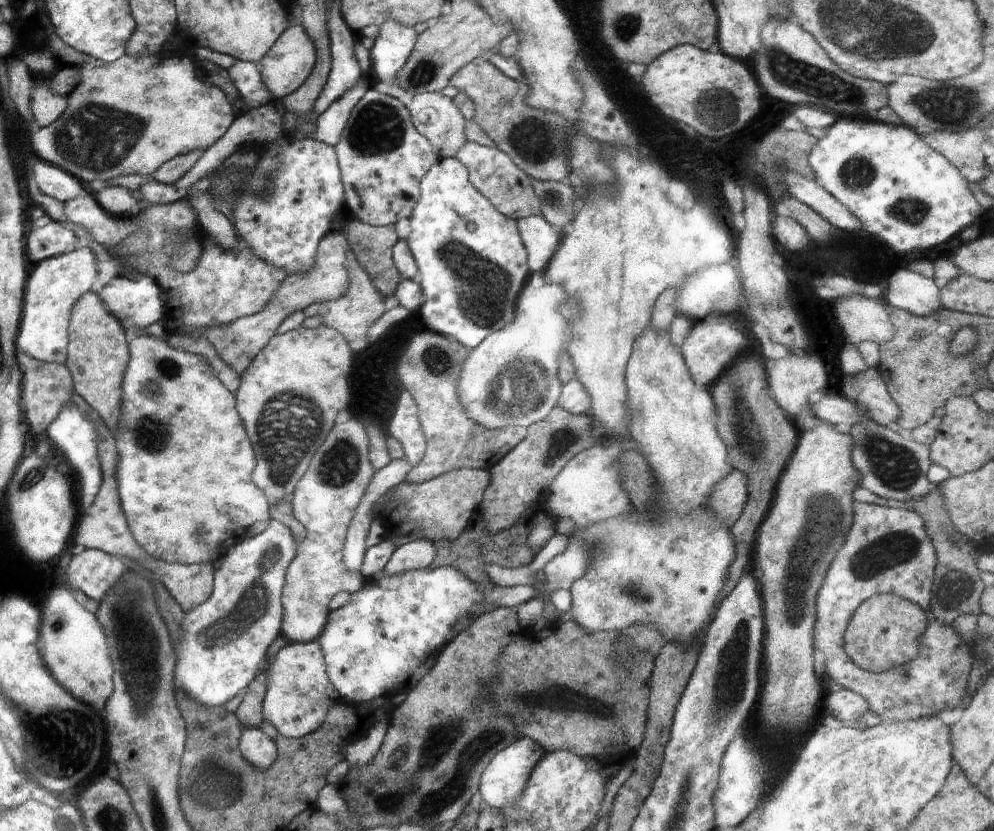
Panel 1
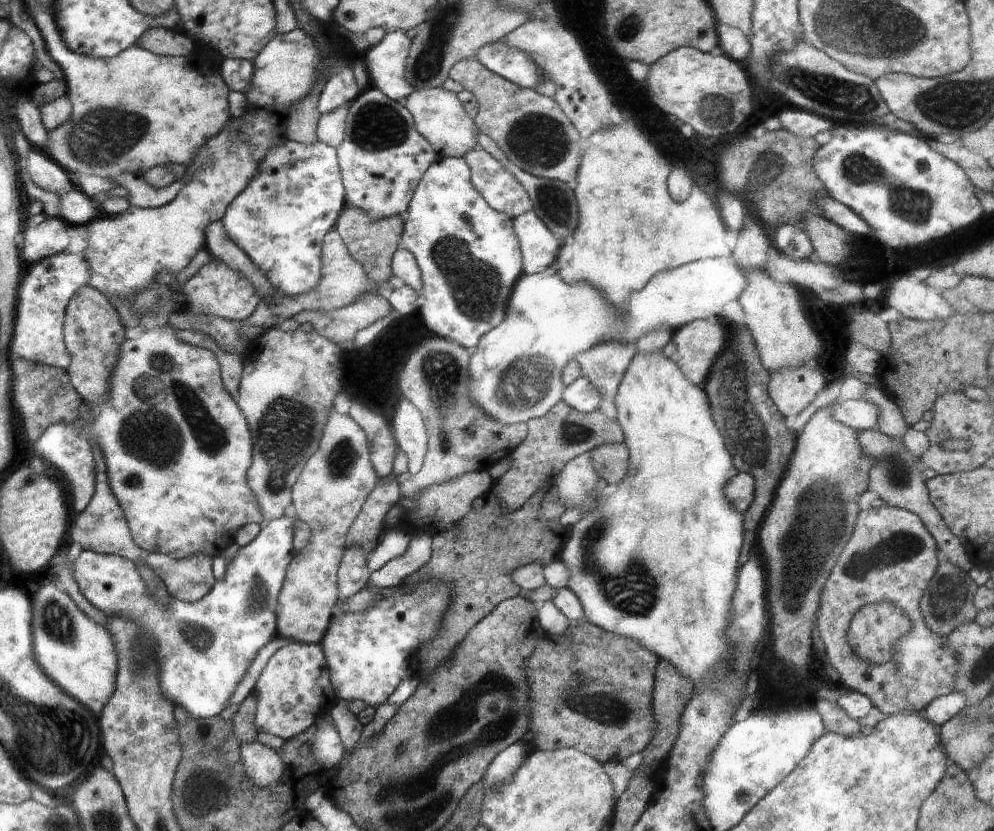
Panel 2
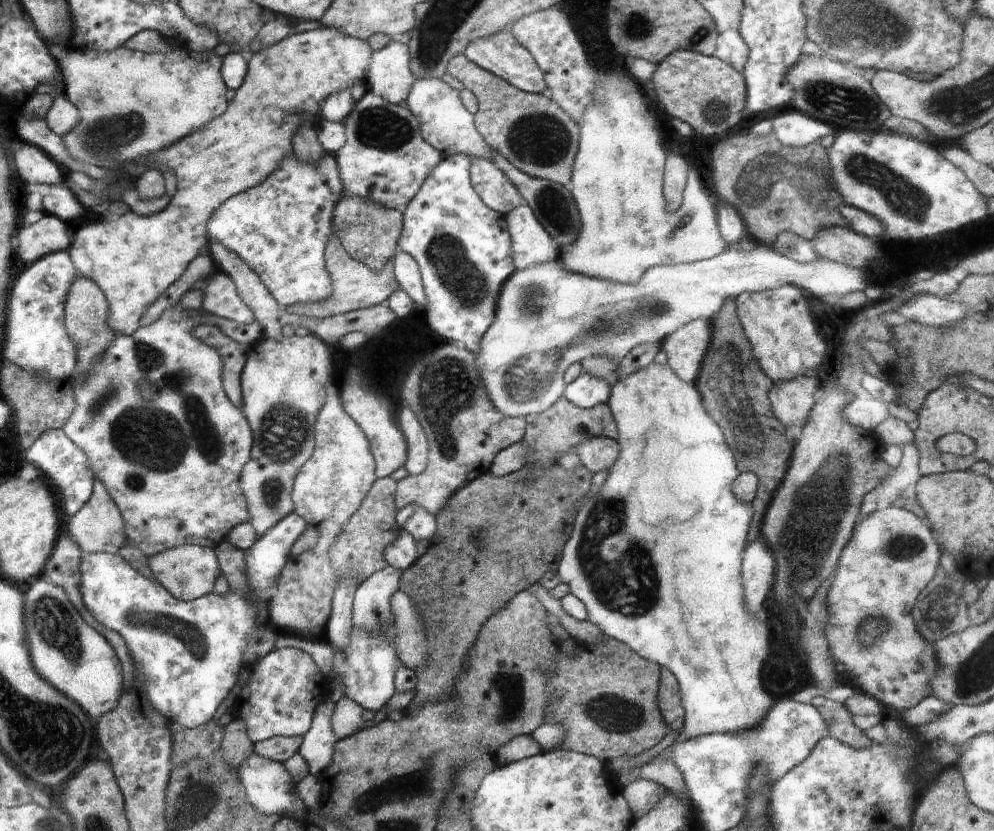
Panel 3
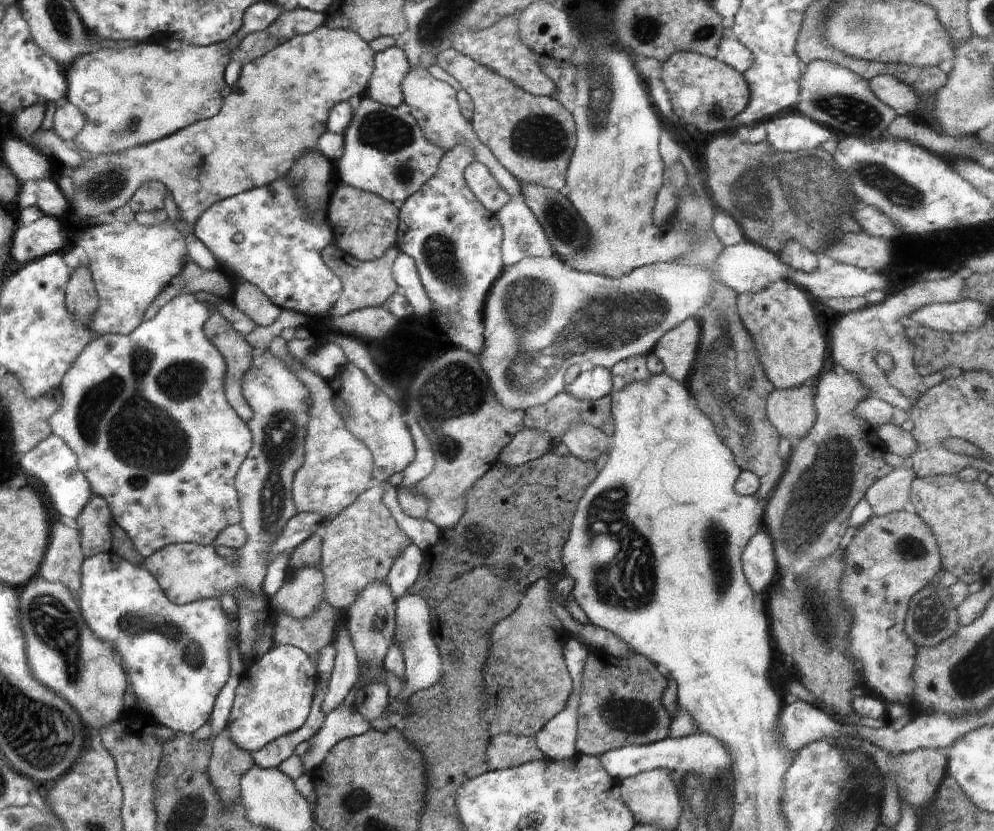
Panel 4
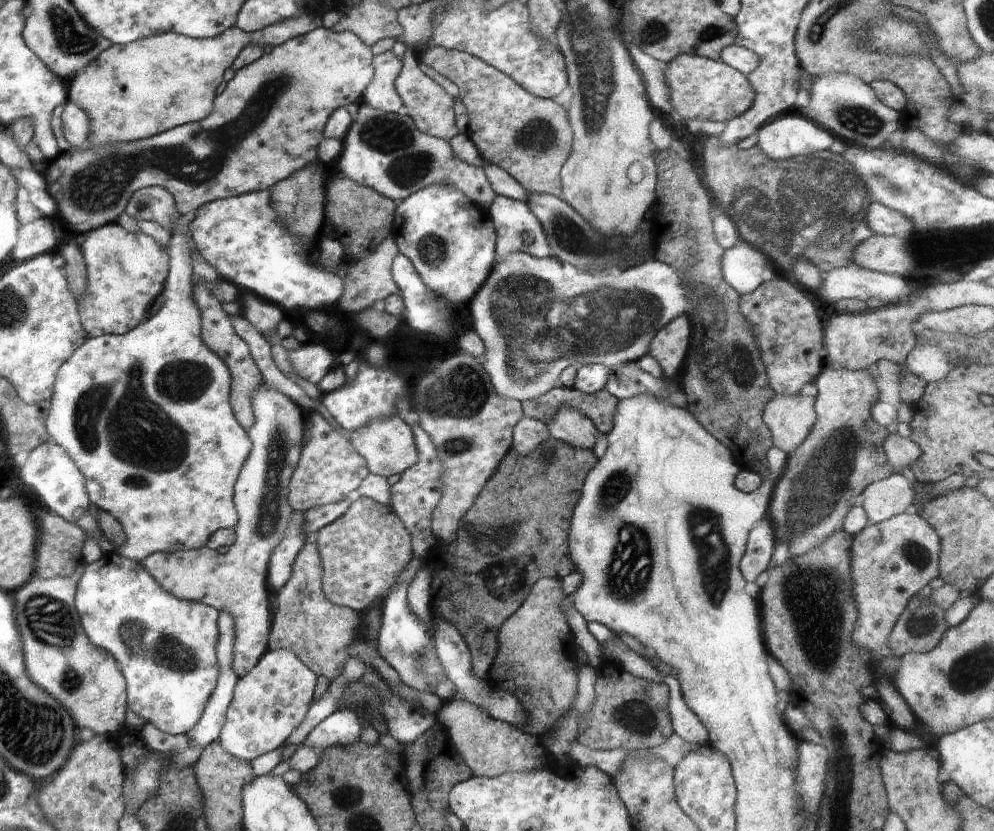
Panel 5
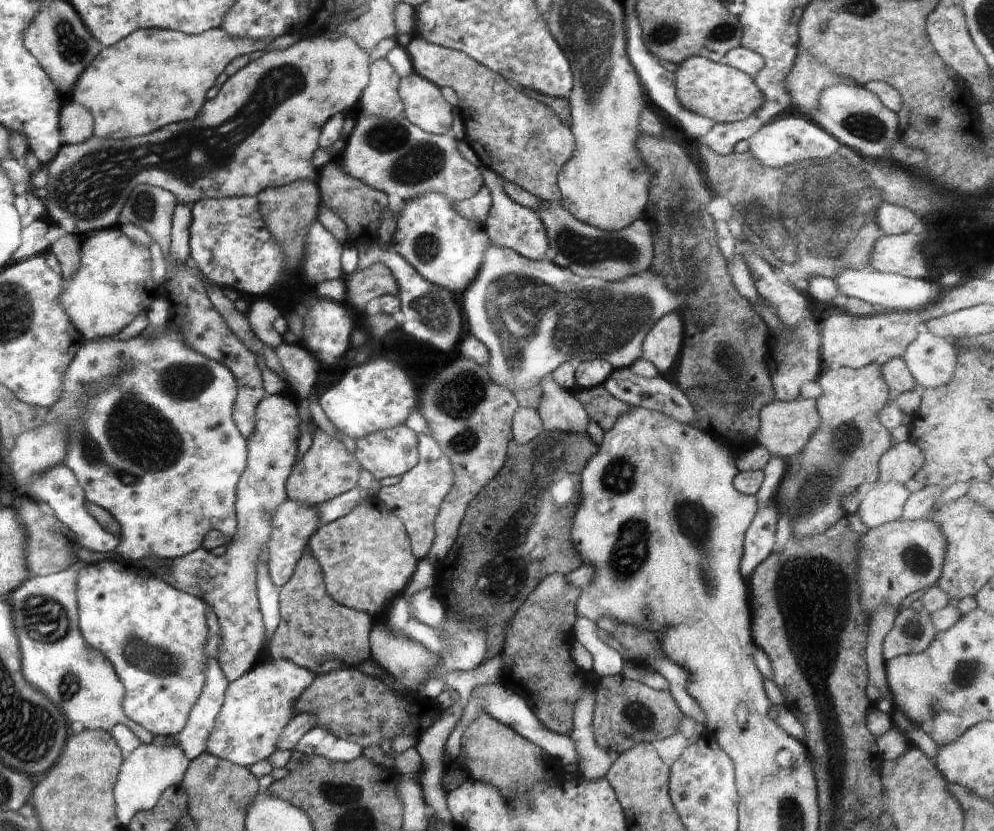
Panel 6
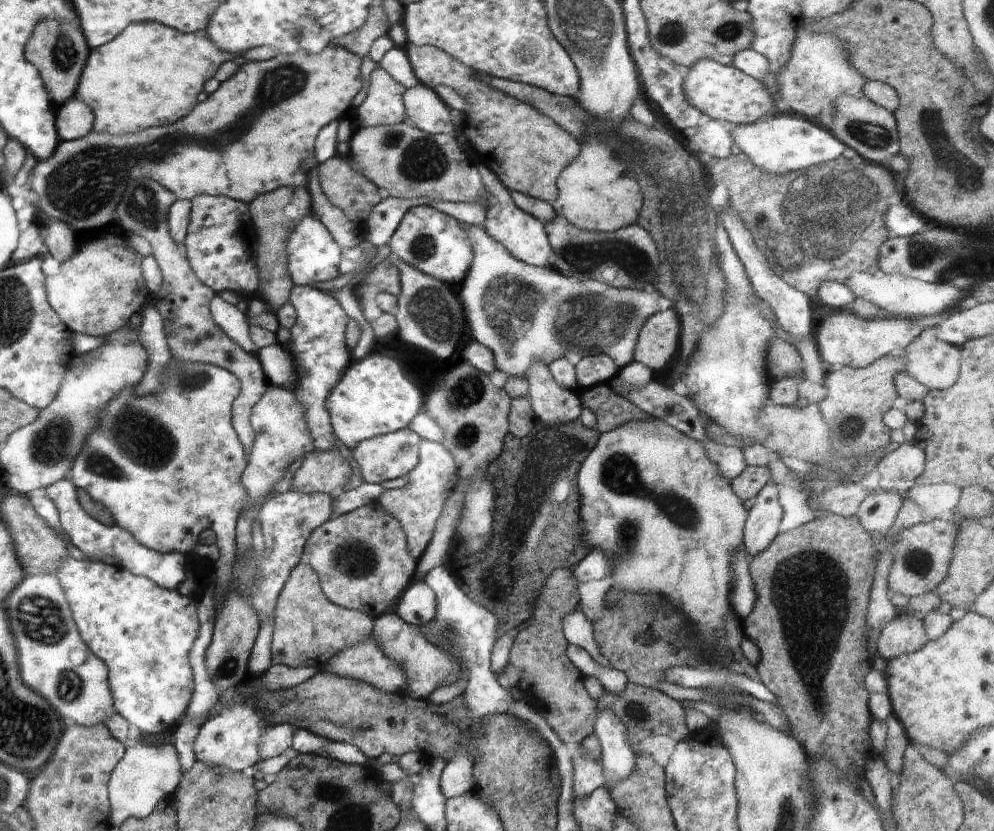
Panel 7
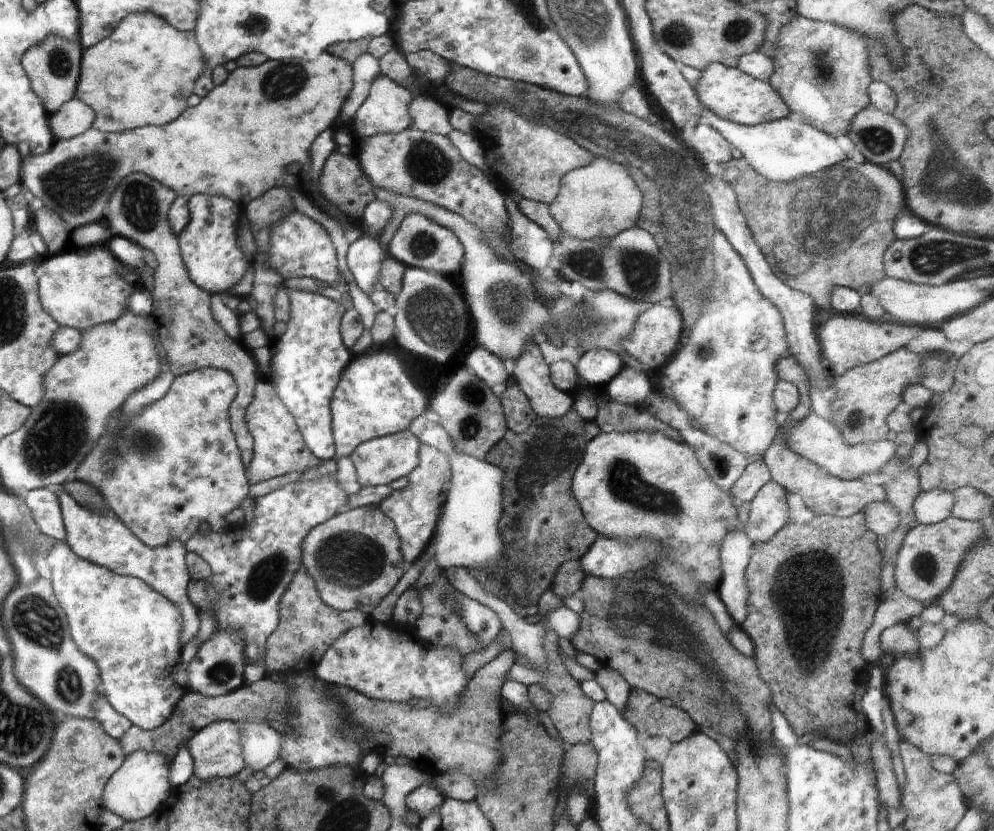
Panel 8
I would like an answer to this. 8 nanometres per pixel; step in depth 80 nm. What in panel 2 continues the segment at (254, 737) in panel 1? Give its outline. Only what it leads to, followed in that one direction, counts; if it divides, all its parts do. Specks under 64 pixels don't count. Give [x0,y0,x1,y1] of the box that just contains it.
[241,739,285,787]

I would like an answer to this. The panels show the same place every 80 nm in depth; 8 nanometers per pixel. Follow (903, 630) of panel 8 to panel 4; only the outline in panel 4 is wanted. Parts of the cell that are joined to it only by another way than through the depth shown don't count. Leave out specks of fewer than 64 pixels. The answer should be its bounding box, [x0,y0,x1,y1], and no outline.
[904,586,959,648]

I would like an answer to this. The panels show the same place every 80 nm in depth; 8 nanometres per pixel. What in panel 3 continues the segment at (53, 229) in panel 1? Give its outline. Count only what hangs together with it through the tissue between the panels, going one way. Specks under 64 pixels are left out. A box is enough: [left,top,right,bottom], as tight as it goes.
[18,214,73,264]

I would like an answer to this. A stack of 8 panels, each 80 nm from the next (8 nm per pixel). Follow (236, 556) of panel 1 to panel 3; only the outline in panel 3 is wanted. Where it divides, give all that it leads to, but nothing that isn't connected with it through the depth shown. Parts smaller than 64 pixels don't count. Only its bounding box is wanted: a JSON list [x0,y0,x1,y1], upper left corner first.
[79,511,307,728]

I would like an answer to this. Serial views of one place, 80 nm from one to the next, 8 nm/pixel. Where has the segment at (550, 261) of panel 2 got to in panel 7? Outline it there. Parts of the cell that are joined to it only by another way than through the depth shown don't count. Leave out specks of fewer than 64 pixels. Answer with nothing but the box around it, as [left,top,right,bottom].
[476,164,552,267]

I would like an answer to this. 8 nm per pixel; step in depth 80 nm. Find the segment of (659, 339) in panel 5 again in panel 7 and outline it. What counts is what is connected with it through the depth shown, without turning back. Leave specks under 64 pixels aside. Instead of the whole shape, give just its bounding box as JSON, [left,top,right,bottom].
[634,308,680,370]

